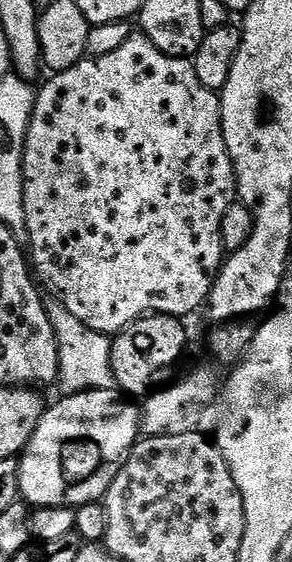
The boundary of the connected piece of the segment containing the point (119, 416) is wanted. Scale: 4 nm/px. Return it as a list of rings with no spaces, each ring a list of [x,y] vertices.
[[[92,389],[89,393],[73,393],[61,398],[53,409],[52,406],[45,408],[43,419],[19,458],[20,497],[32,507],[79,507],[99,502],[141,436],[141,414],[137,406],[135,409],[127,405],[123,401],[125,398],[116,389]]]

